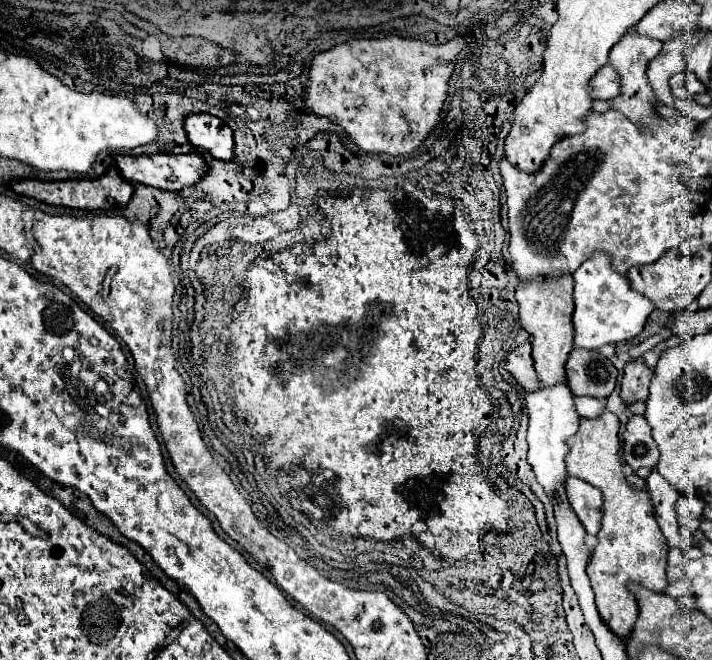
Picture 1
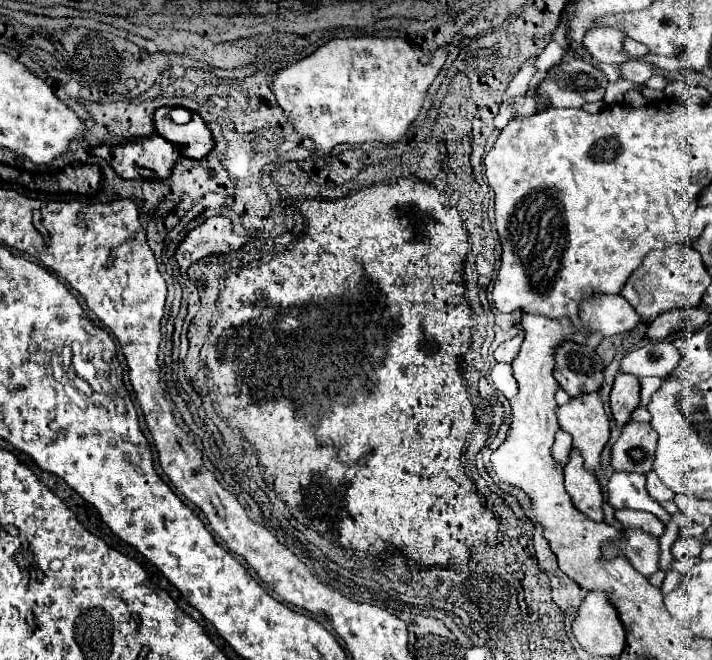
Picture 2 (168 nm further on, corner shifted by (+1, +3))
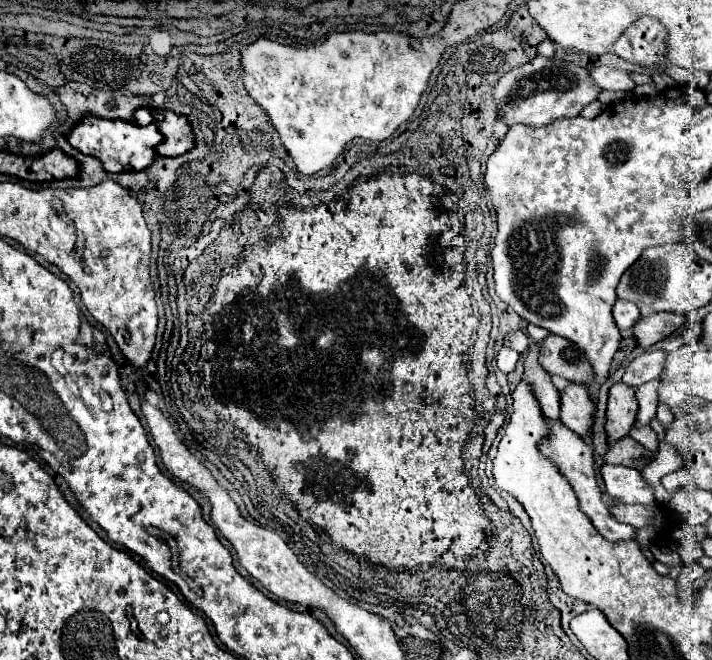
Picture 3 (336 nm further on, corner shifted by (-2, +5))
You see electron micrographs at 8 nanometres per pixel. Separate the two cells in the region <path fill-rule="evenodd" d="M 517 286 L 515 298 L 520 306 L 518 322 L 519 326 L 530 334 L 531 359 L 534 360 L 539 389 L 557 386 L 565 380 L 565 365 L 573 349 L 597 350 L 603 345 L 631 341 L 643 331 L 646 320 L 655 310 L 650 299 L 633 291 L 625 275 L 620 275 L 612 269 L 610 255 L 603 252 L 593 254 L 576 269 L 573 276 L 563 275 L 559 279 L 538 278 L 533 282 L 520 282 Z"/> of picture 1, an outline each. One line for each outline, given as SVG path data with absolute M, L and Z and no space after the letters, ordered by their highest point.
M603 252L593 254L576 269L573 283L575 348L597 350L603 345L631 341L643 331L646 320L655 310L650 299L633 291L625 275L612 269L610 255Z
M563 275L559 279L538 278L533 282L520 282L517 286L515 298L520 306L518 322L530 334L531 359L534 360L539 389L557 386L565 380L565 365L571 351L575 349L573 276Z

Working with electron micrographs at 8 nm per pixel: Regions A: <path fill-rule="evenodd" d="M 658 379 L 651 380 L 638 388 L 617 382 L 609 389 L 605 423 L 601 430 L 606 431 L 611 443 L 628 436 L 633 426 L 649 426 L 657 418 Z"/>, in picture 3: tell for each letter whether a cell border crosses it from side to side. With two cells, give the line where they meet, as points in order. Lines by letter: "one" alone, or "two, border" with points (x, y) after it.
A: two, border (635, 389), (634, 395), (638, 407), (633, 425)

